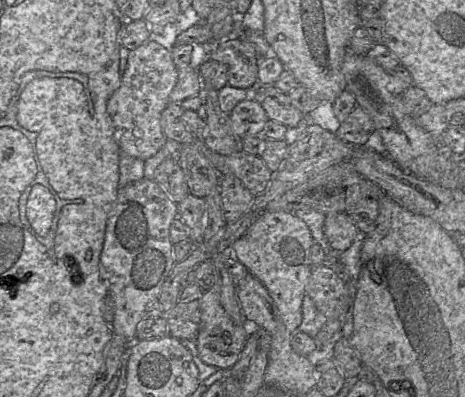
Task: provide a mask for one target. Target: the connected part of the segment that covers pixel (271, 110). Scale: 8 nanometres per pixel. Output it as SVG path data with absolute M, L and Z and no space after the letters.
M257 86L255 96L269 120L280 123L287 128L296 128L305 115L291 104L289 96L279 91L275 86Z

